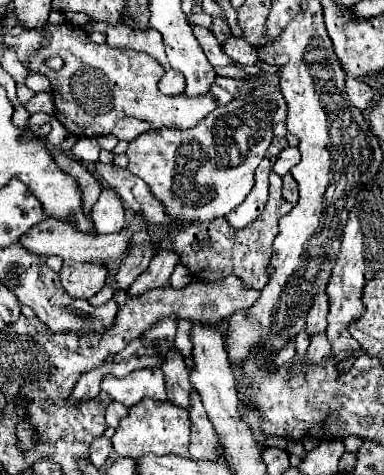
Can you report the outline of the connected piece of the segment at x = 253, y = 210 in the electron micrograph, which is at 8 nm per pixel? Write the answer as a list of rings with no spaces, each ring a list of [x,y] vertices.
[[[273,137],[263,161],[259,163],[259,167],[255,171],[255,185],[249,191],[247,199],[239,207],[235,207],[231,213],[227,213],[229,225],[239,229],[239,227],[249,225],[251,221],[255,221],[261,215],[261,211],[263,211],[263,207],[267,203],[267,195],[269,195],[269,173],[271,173],[271,167],[275,165],[277,155],[285,147],[287,147],[287,139],[285,137]]]

